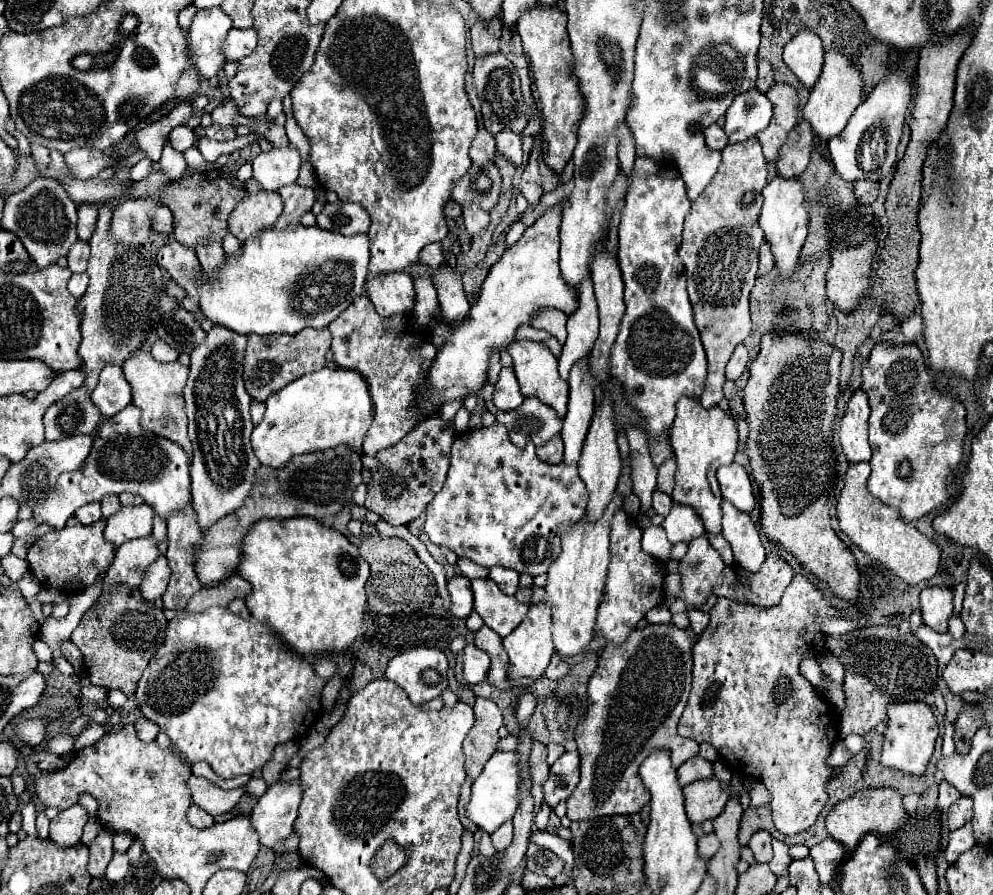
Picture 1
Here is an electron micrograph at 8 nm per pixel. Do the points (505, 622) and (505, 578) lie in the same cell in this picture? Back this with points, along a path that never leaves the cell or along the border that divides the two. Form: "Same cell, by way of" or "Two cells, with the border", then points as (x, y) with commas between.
Two cells, with the border (489, 576), (491, 579), (493, 579), (493, 581), (495, 581), (495, 583), (497, 583), (499, 589), (503, 591), (505, 595), (515, 596)

